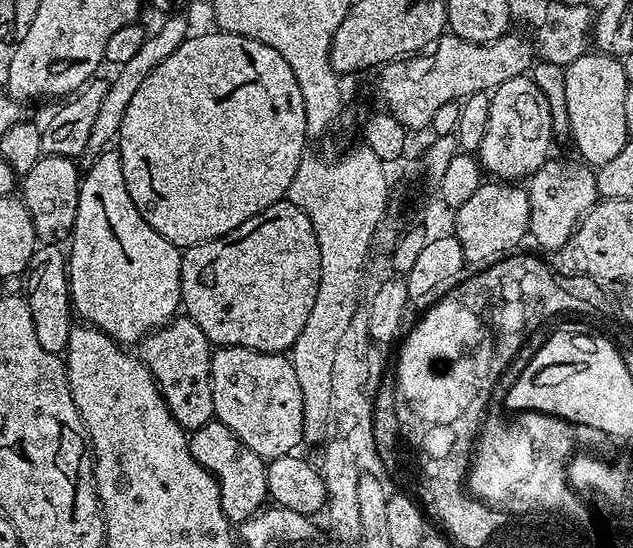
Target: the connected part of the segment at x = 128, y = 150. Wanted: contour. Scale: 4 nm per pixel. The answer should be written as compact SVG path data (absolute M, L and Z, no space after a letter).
M213 30L207 35L191 34L179 45L176 53L172 53L172 57L160 61L160 65L156 65L156 69L152 69L152 73L144 77L140 89L136 89L136 94L128 104L128 110L124 112L124 121L120 125L116 140L116 149L124 165L124 181L136 209L142 214L144 221L148 221L148 225L152 225L152 229L160 233L160 237L164 237L179 249L194 247L198 243L232 233L232 229L244 225L244 221L256 217L256 213L268 209L268 205L279 202L285 196L288 185L292 185L296 169L307 150L304 97L300 97L300 85L296 85L296 77L292 77L288 61L284 61L284 57L280 57L276 49L260 41L234 35L230 31Z

